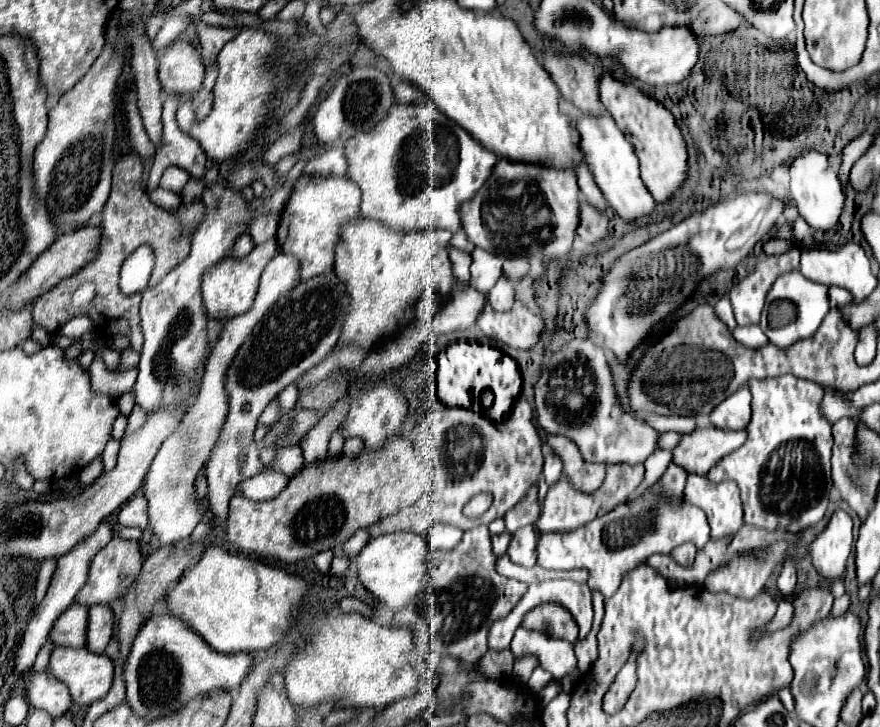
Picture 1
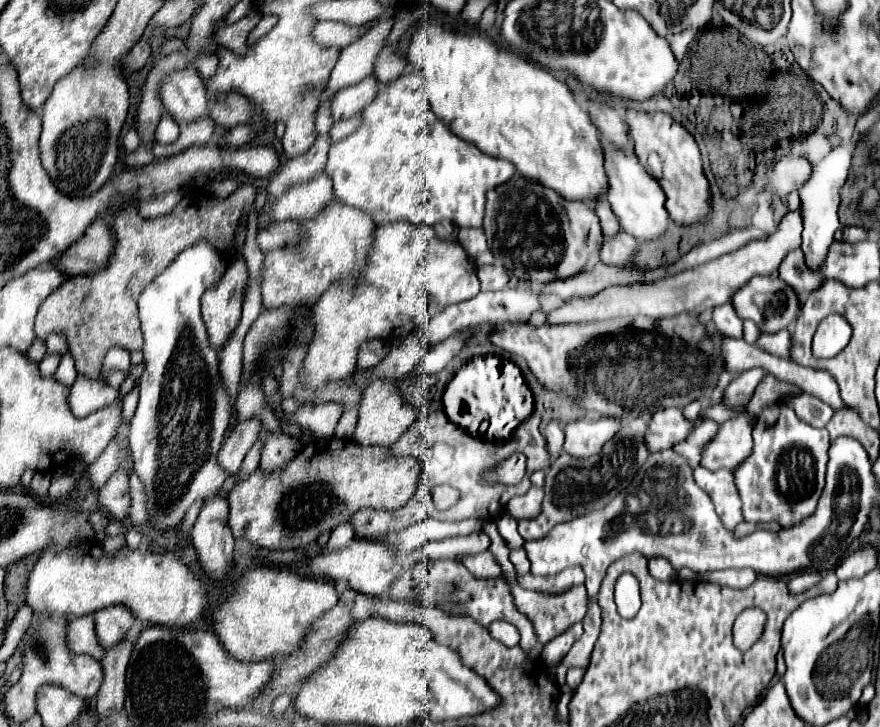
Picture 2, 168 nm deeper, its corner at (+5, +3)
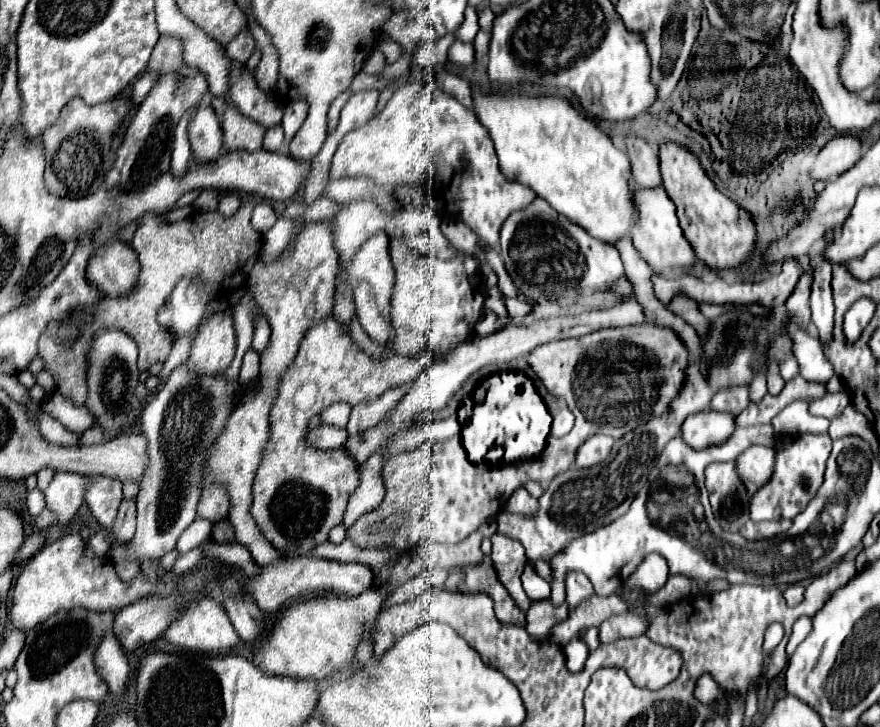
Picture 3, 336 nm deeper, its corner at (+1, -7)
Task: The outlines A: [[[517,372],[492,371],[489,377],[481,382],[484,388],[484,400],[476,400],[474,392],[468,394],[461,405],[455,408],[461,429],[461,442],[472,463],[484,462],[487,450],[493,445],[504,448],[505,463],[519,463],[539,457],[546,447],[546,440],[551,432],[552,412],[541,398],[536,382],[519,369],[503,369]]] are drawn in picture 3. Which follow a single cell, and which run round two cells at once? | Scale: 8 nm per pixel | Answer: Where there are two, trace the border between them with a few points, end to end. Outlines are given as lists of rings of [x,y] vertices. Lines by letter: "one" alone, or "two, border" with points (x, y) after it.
A: one

